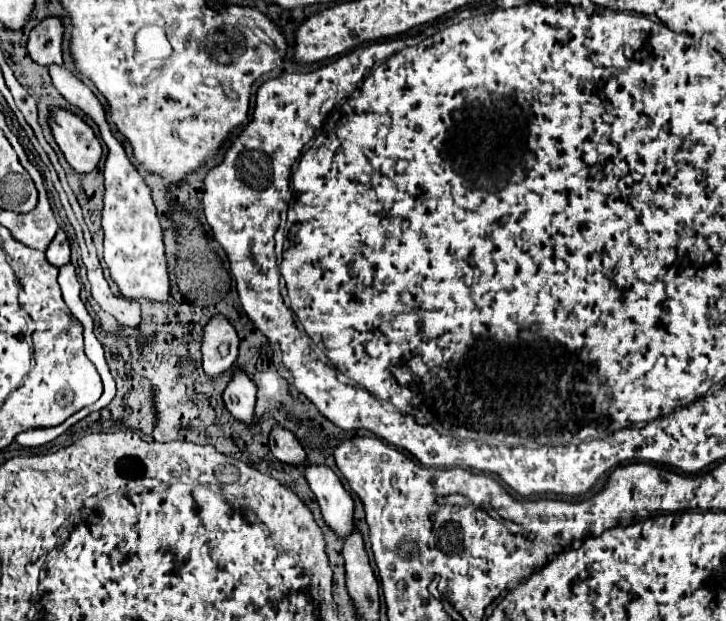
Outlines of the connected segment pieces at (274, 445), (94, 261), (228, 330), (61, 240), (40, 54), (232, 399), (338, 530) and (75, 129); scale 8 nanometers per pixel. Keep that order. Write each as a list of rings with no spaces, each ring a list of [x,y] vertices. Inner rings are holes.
[[[274,427],[272,433],[270,433],[270,443],[268,445],[270,445],[274,457],[280,459],[282,463],[296,465],[296,467],[306,465],[306,451],[300,445],[300,441],[288,429]]]
[[[86,247],[86,251],[82,253],[82,261],[88,269],[88,281],[92,285],[92,297],[94,301],[106,311],[110,313],[119,325],[126,327],[134,327],[141,321],[141,307],[138,301],[130,301],[122,299],[108,287],[104,275],[102,275],[102,267],[100,261],[96,257],[96,249],[94,247]]]
[[[224,315],[212,317],[202,335],[202,367],[210,379],[222,377],[238,359],[238,335]]]
[[[62,229],[56,233],[56,237],[52,239],[52,243],[48,245],[46,259],[52,265],[56,265],[56,267],[62,267],[62,265],[66,265],[70,261],[70,245],[68,245],[66,233]]]
[[[48,17],[30,31],[28,55],[42,67],[62,65],[62,23],[60,19]]]
[[[238,373],[234,377],[234,381],[226,387],[224,403],[226,403],[226,409],[230,411],[230,415],[238,423],[244,423],[248,427],[252,427],[256,423],[256,411],[254,411],[256,385],[244,373]]]
[[[306,465],[306,479],[314,491],[326,525],[338,539],[354,533],[354,501],[336,473],[326,465]]]
[[[54,107],[48,123],[70,167],[80,175],[96,171],[102,157],[102,145],[94,131],[80,117],[60,107]]]

